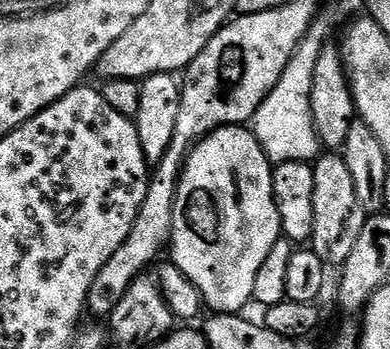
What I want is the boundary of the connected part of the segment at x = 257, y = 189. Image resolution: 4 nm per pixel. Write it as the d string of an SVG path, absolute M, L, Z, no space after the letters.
M226 125L214 129L191 148L183 162L183 172L179 175L169 261L199 290L239 289L240 303L248 306L252 304L253 282L257 279L257 270L261 263L265 263L269 256L273 240L272 172L273 163L265 155L261 143L257 143L255 134L243 125Z

